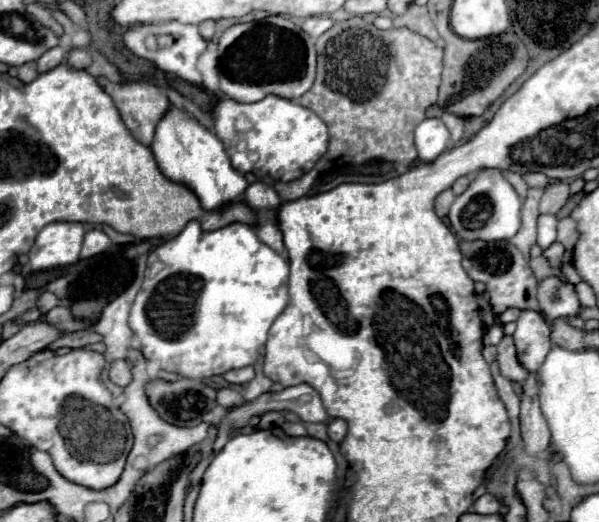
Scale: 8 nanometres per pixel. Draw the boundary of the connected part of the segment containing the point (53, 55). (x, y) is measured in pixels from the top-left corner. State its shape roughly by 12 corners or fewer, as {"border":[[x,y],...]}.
{"border":[[62,46],[38,58],[38,72],[48,72],[64,62]]}

